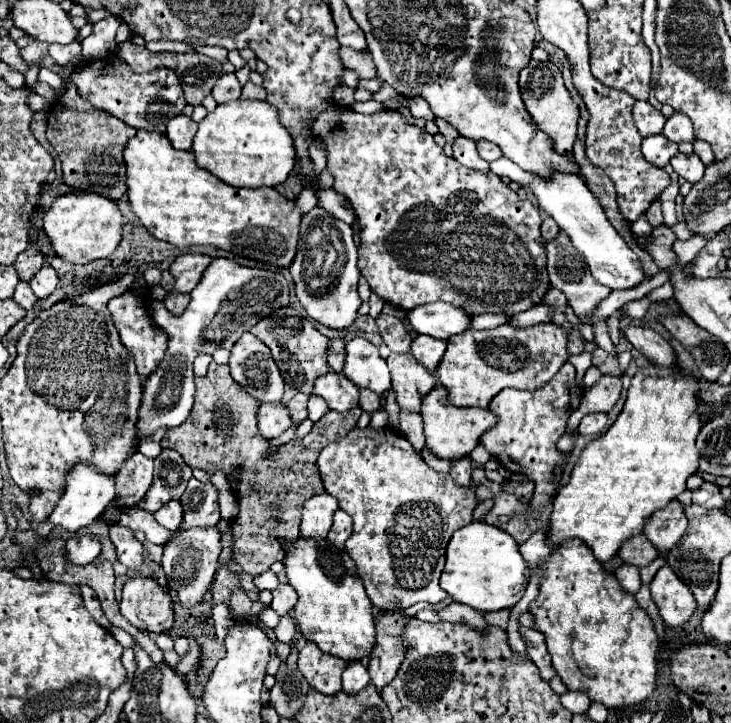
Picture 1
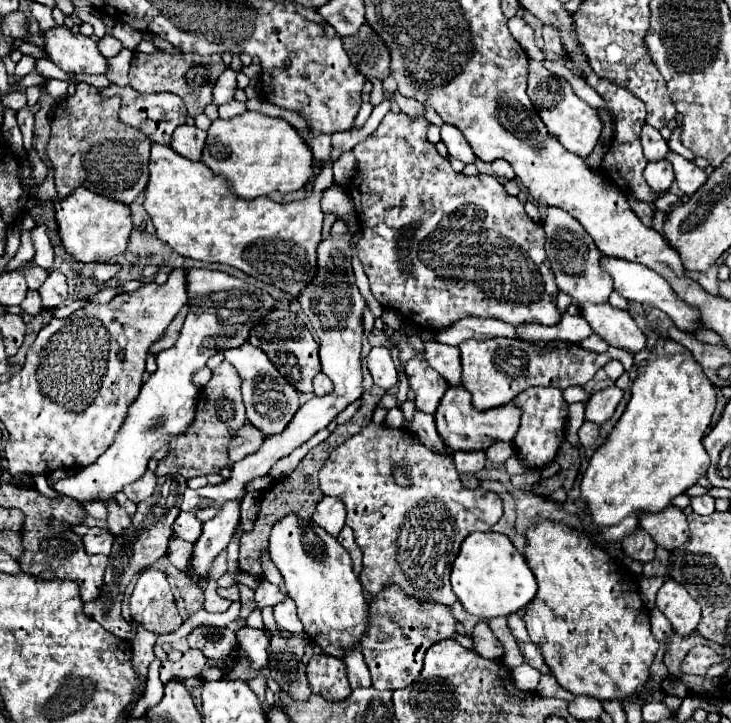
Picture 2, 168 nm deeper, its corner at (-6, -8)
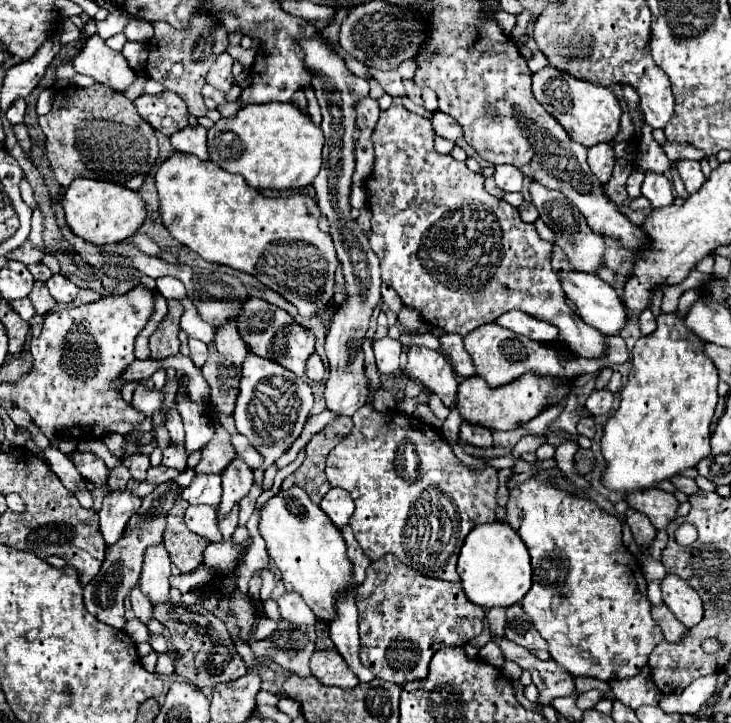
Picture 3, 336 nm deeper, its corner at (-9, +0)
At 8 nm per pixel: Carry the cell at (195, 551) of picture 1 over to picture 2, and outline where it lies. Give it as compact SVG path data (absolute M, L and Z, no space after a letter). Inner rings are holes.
M227 502L213 520L203 524L203 532L199 540L193 544L191 568L187 570L187 574L193 580L199 580L199 582L209 580L213 562L227 548L229 540L235 534L237 524L239 524L239 504L237 502Z

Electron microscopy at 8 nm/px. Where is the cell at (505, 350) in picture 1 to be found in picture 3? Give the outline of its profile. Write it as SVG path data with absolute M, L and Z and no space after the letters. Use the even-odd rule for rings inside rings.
M482 324L474 332L464 336L466 350L470 352L472 362L476 366L476 374L480 378L484 378L488 382L488 386L492 386L492 388L510 384L512 380L516 380L518 376L522 376L526 372L534 372L540 376L554 376L554 378L576 378L582 374L596 374L598 370L612 366L612 364L624 364L628 360L628 348L626 348L624 340L620 336L610 336L608 342L610 342L608 356L598 358L598 360L588 360L588 358L576 358L574 354L564 358L556 348L534 342L522 334L514 334L498 324Z

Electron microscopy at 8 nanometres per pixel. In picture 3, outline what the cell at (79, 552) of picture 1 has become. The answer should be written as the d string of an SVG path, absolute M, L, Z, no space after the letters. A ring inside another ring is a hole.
M130 490L122 492L106 492L102 510L100 510L100 532L106 540L106 544L116 544L126 528L126 522L134 512L138 512L142 500L134 496Z

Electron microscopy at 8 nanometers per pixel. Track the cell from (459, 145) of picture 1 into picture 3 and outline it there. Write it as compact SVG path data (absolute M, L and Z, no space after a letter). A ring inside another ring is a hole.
M434 112L434 114L432 114L432 126L434 126L436 136L448 138L448 140L452 140L452 142L458 142L458 140L462 138L462 128L460 128L460 124L456 124L456 120L450 118L450 116L444 114L444 112Z

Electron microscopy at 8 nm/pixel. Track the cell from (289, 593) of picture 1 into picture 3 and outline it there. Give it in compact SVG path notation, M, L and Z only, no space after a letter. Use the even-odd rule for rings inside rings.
M282 594L278 598L278 608L280 608L280 614L284 620L296 624L296 626L302 626L302 624L316 624L316 616L314 612L306 606L306 602L302 600L302 596L298 594Z

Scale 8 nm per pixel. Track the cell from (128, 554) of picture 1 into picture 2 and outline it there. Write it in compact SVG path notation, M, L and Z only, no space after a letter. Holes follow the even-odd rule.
M107 500L107 510L109 510L109 518L107 518L109 530L115 536L121 536L131 526L131 518L127 516L125 510L119 508L119 504L115 500Z

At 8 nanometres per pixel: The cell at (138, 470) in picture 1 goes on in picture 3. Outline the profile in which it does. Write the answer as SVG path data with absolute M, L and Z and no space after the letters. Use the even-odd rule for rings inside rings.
M130 480L128 482L128 488L130 488L130 492L134 492L136 496L140 496L140 498L144 498L144 496L148 496L152 490L154 490L154 482L136 482L136 480Z

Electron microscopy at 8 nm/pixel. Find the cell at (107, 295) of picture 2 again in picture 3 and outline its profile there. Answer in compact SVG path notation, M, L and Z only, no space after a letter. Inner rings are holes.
M36 282L34 288L32 288L32 292L28 294L28 298L36 306L38 314L46 314L46 312L50 312L56 306L56 302L52 300L52 296L50 296L50 292L48 292L48 288L46 288L44 282Z

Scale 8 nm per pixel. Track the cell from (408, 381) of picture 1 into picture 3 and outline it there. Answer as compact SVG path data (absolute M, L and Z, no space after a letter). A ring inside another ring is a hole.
M412 346L408 350L408 362L404 366L404 374L410 378L418 378L448 408L454 406L454 396L458 392L456 378L452 374L450 364L438 350L430 350L424 346Z

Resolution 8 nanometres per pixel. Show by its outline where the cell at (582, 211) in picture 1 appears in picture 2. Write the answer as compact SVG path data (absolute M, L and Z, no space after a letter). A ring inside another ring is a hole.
M601 254L599 260L601 268L613 278L613 290L619 292L623 298L631 300L631 302L639 302L639 304L649 304L655 306L659 310L663 310L665 314L669 314L669 318L675 322L675 326L683 332L693 332L699 324L699 314L697 310L689 308L675 292L673 288L667 284L667 280L663 280L663 276L659 276L657 272L651 272L651 268L639 264L639 262L629 262L629 260L617 260L615 256L607 256Z

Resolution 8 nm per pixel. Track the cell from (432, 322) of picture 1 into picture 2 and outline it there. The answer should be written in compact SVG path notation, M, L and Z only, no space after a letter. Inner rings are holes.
M467 316L451 324L451 328L435 330L435 342L443 342L449 346L459 346L465 340L489 340L495 336L515 338L515 326L495 320L495 318L473 318Z

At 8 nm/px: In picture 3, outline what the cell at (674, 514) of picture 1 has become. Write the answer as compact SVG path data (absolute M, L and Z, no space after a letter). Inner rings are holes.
M660 488L630 492L626 496L626 502L630 508L644 512L658 530L664 530L676 518L676 510L678 510L678 500L674 498L674 494L664 492Z

